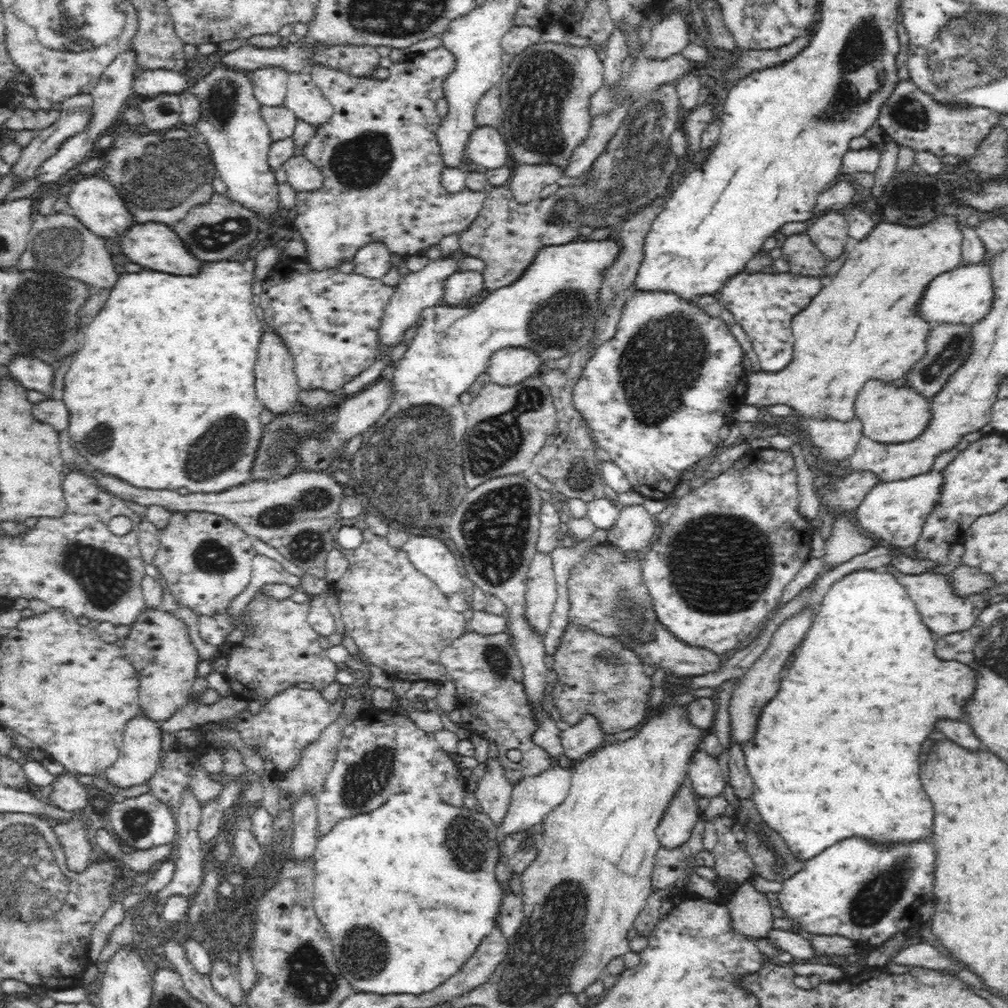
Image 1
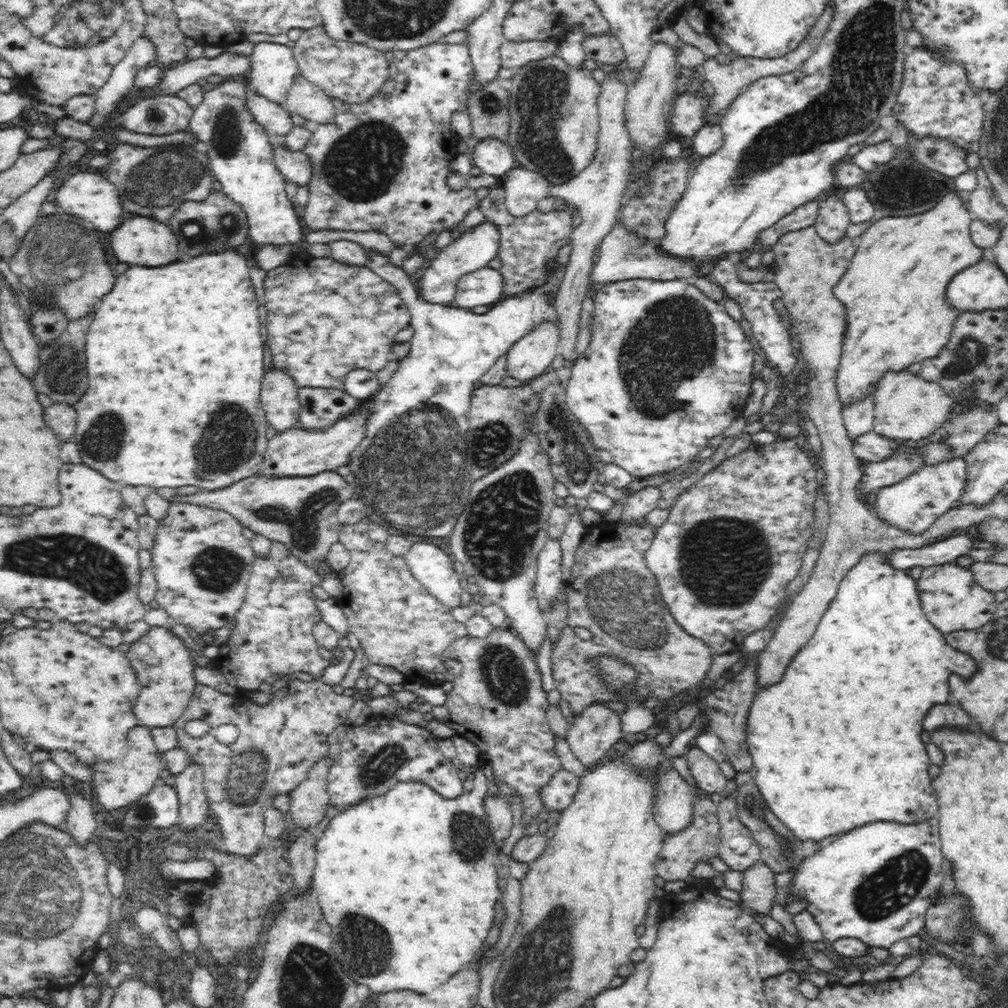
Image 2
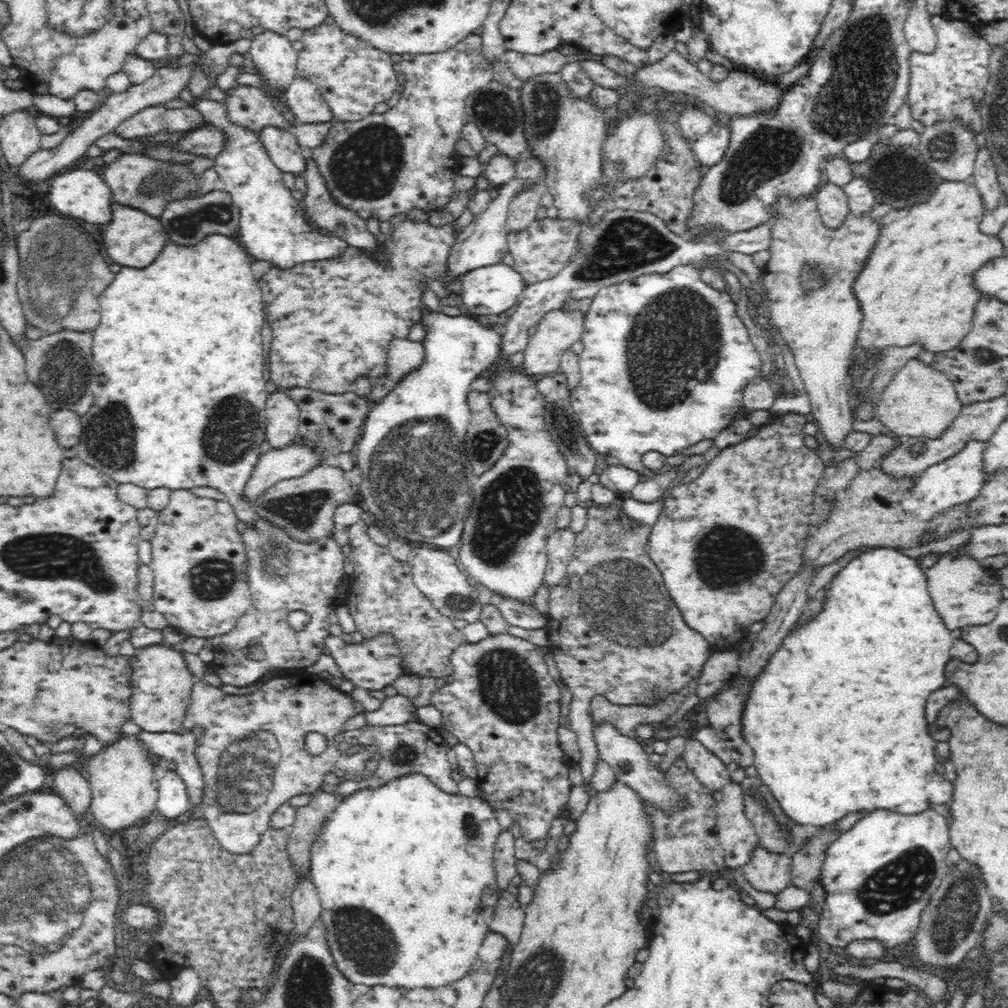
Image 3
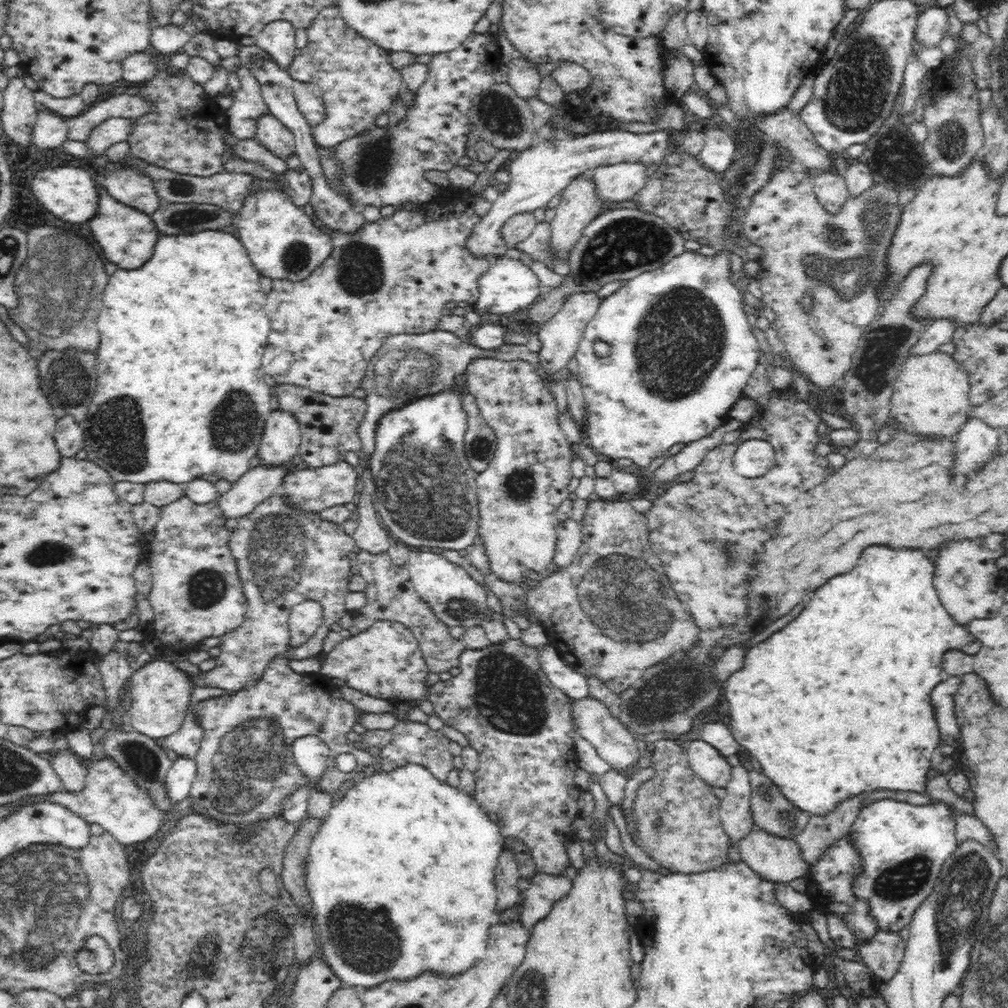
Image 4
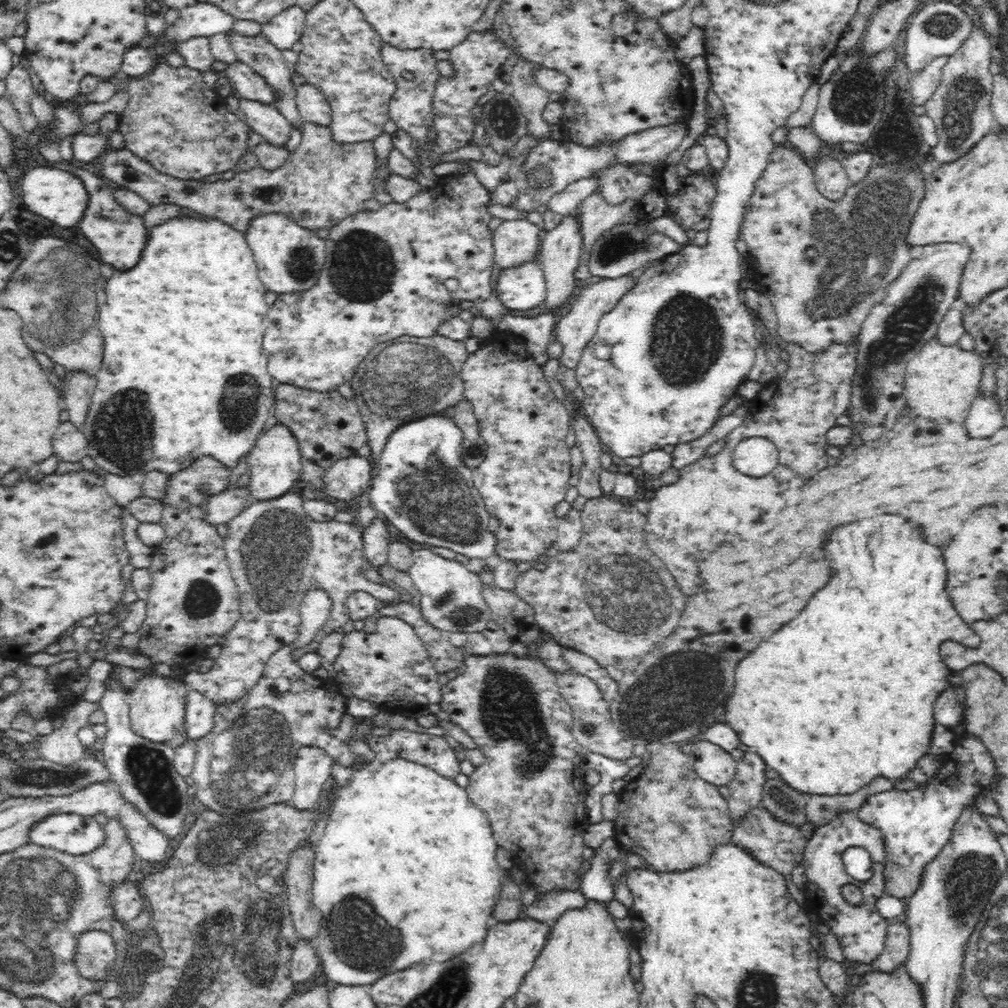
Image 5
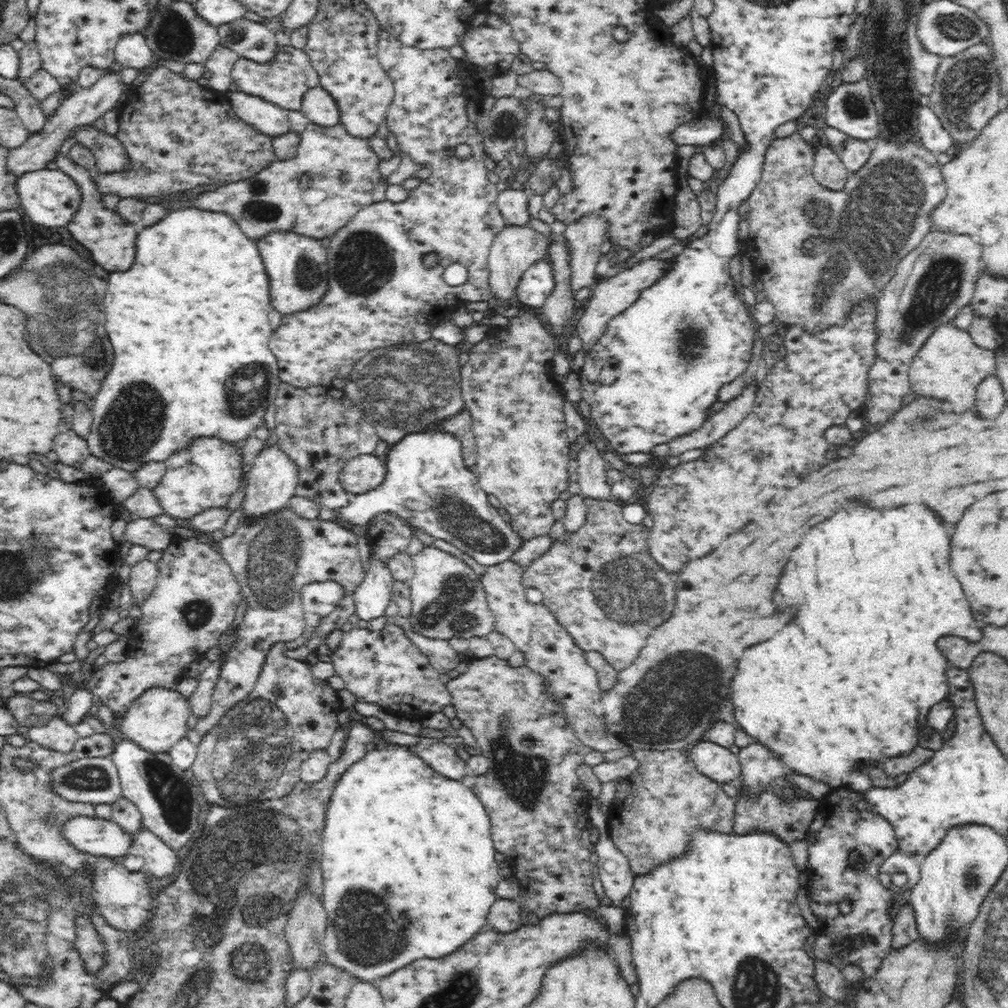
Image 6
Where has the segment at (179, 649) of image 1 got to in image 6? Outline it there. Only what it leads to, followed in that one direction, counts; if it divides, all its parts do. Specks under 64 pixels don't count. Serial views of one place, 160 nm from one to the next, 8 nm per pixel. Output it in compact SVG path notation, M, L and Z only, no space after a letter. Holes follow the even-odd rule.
M155 686L144 691L128 708L127 712L120 718L120 730L128 740L138 744L146 752L169 753L170 748L175 746L182 738L186 737L188 730L187 722L191 714L188 699L176 689L168 689Z

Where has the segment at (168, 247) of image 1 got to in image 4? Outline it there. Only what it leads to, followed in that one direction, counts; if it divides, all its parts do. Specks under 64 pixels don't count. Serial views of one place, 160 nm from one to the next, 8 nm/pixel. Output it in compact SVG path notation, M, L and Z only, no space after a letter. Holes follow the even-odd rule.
M99 183L96 189L100 192L98 194L100 208L98 208L98 216L94 216L94 220L90 222L90 228L94 232L94 238L98 240L99 247L102 248L102 255L106 256L106 260L110 260L108 264L114 262L118 264L118 268L140 268L152 258L154 246L160 236L158 230L154 228L151 215L118 202ZM114 234L124 234L124 236L114 236Z

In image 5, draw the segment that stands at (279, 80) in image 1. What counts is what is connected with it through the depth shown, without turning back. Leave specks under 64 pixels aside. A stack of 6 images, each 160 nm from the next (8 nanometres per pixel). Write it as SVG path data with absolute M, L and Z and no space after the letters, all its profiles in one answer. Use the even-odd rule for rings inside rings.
M292 6L292 8L286 8L279 15L276 15L270 22L262 25L261 34L268 39L268 42L272 45L276 45L278 50L290 50L296 42L301 41L303 30L305 27L306 12L299 6Z

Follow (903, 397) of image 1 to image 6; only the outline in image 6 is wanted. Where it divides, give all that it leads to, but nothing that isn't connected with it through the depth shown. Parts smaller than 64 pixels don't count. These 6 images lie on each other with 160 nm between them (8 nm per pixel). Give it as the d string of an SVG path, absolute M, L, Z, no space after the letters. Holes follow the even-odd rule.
M951 321L938 326L928 337L913 358L908 377L911 390L918 397L927 396L948 402L954 412L966 412L975 402L977 385L995 372L994 350L976 345L968 331L958 328Z

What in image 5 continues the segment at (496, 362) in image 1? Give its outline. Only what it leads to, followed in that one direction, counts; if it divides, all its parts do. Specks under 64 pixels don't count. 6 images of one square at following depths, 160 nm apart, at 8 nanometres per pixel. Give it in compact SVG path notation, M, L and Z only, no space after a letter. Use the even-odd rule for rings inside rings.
M627 275L616 279L603 279L579 289L576 293L578 296L576 302L572 304L568 314L558 317L553 332L554 339L562 344L562 355L559 358L562 369L577 368L582 351L590 346L591 338L595 335L601 316L610 312L618 304L618 300L622 300L622 296L630 292L634 283L637 283L637 279Z

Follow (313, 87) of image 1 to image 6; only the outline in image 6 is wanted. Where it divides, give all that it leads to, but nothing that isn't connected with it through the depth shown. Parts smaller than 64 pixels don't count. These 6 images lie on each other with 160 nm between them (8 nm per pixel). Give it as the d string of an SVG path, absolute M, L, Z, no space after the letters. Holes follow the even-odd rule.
M320 85L305 92L300 111L310 123L318 126L333 127L340 124L340 113L334 98Z

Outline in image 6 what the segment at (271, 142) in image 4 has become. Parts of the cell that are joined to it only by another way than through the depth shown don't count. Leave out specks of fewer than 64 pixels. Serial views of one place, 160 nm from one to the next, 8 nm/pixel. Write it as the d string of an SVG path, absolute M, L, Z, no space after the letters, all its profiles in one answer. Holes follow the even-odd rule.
M235 88L226 92L234 112L264 134L276 137L290 131L288 111Z

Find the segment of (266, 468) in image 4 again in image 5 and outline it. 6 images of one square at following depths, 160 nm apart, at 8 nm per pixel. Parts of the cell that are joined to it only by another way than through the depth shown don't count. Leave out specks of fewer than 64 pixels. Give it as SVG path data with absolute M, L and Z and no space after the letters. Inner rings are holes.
M228 487L218 494L207 498L206 521L216 526L239 516L246 508L251 506L253 498L248 487L231 489Z

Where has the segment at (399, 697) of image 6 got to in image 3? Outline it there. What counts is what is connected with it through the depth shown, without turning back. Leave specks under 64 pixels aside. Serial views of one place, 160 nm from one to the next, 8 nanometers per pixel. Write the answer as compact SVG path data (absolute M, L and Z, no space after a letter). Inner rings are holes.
M382 634L376 638L364 639L358 644L347 644L339 636L328 635L324 638L326 651L333 657L340 672L355 687L368 690L384 690L398 677L407 674L405 664L400 656L400 649L393 636Z

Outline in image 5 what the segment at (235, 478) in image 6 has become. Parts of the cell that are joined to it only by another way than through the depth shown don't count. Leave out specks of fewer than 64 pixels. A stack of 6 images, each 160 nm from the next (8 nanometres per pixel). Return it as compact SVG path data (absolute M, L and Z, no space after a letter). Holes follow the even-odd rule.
M202 456L190 464L190 468L168 475L163 504L188 510L190 506L202 506L207 498L228 487L230 470L213 456Z

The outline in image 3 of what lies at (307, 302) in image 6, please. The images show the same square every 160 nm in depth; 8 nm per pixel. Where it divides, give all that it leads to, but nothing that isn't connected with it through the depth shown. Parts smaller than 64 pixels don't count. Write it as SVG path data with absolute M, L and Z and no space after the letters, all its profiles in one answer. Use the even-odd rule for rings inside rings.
M198 99L195 107L200 111L205 126L225 134L224 148L213 157L213 168L218 173L219 186L231 194L239 208L240 244L246 253L252 254L254 260L266 260L274 268L286 270L302 263L334 259L349 248L336 236L322 236L309 221L302 203L294 199L291 190L284 186L283 172L272 162L258 138L259 133L232 123L226 113L226 102Z

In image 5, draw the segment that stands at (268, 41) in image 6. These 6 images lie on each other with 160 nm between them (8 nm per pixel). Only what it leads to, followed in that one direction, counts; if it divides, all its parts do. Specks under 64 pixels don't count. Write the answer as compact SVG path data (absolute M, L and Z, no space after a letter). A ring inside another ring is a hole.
M233 31L229 34L229 40L232 44L232 48L236 53L237 60L243 62L254 69L264 80L273 88L275 92L275 99L272 104L284 115L284 118L293 126L301 130L304 120L300 115L299 110L296 108L296 91L292 83L291 65L282 57L282 50L278 50L276 45L270 44L268 39L262 34L258 34L254 38L248 38L248 36L241 36Z

